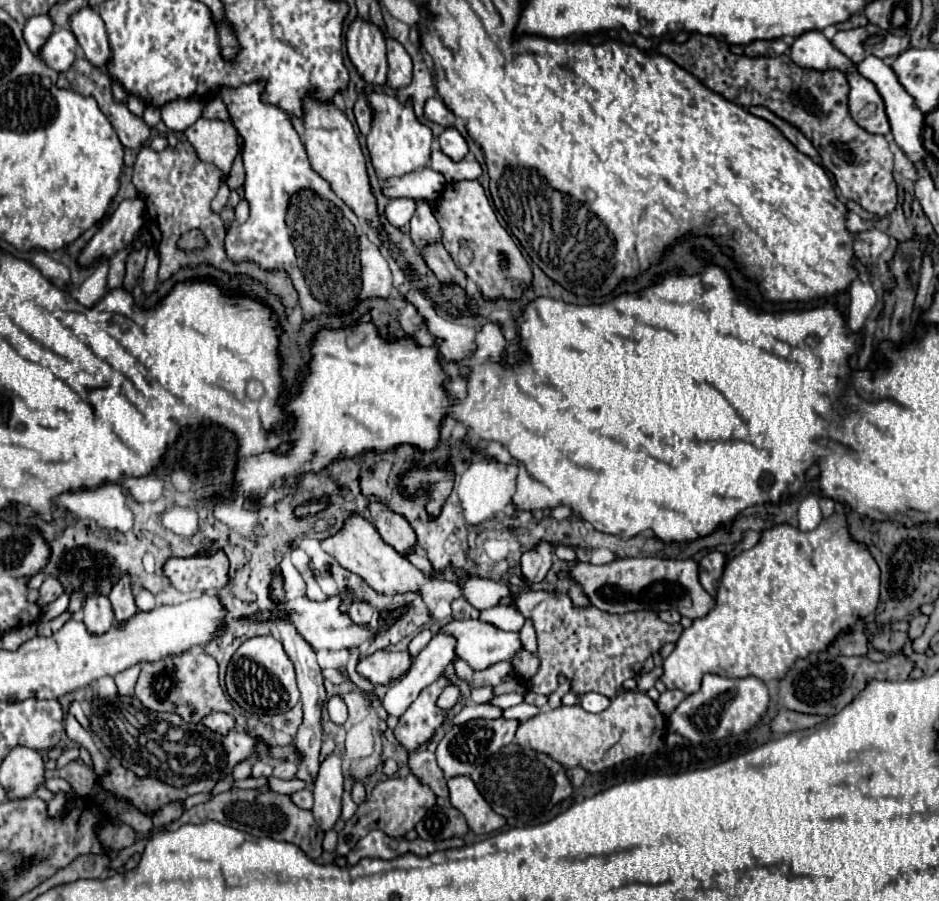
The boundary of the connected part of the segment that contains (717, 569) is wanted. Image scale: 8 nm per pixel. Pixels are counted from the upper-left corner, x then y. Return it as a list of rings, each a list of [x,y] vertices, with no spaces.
[[[711,552],[707,554],[701,562],[699,562],[699,580],[701,586],[711,592],[711,596],[717,596],[717,586],[723,578],[723,570],[725,570],[725,556],[721,552]]]

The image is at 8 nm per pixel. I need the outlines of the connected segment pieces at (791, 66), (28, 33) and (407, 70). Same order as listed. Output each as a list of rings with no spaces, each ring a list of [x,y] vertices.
[[[693,34],[687,42],[661,42],[659,52],[691,72],[709,90],[743,108],[765,106],[775,116],[799,128],[817,148],[825,170],[829,170],[843,198],[859,202],[867,212],[887,216],[897,204],[893,180],[893,152],[885,136],[869,134],[849,114],[847,80],[843,72],[815,72],[797,66],[789,54],[775,58],[747,58],[731,54],[729,46],[713,36]]]
[[[39,14],[39,16],[31,16],[25,22],[23,38],[25,38],[29,50],[33,54],[37,54],[39,48],[45,44],[45,40],[51,36],[51,32],[53,32],[53,20],[47,14]]]
[[[387,38],[387,60],[387,86],[393,90],[407,86],[411,82],[411,58],[395,38]]]

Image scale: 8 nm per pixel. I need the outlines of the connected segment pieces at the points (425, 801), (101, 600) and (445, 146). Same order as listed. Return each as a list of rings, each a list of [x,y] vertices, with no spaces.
[[[413,774],[405,778],[387,778],[371,790],[371,796],[363,804],[359,804],[353,818],[345,822],[345,828],[339,832],[339,844],[343,844],[339,846],[339,850],[347,854],[353,848],[353,844],[357,844],[371,830],[383,830],[391,838],[403,838],[433,806],[435,794],[427,786],[423,786]]]
[[[91,596],[85,606],[83,606],[83,612],[85,612],[85,626],[91,634],[95,636],[103,636],[103,632],[109,632],[111,626],[113,626],[113,608],[111,608],[111,602],[109,598],[105,596]]]
[[[447,128],[445,132],[441,132],[437,140],[441,144],[441,152],[445,156],[449,156],[451,160],[463,160],[469,152],[467,142],[463,140],[463,136],[455,128]]]

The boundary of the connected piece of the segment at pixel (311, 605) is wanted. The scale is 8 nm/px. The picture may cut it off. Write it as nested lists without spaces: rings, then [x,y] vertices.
[[[305,596],[305,598],[297,598],[297,600],[287,600],[287,604],[279,604],[277,610],[255,614],[249,620],[263,622],[263,620],[275,618],[279,614],[291,616],[291,622],[295,624],[295,628],[299,628],[299,634],[303,636],[303,640],[307,640],[307,644],[311,644],[311,648],[315,652],[319,652],[323,648],[325,650],[343,650],[343,648],[349,648],[349,646],[359,646],[373,632],[373,628],[371,630],[365,630],[365,628],[355,626],[347,614],[341,614],[339,612],[339,604],[341,604],[341,598],[339,596],[331,596],[325,602],[311,602]]]

